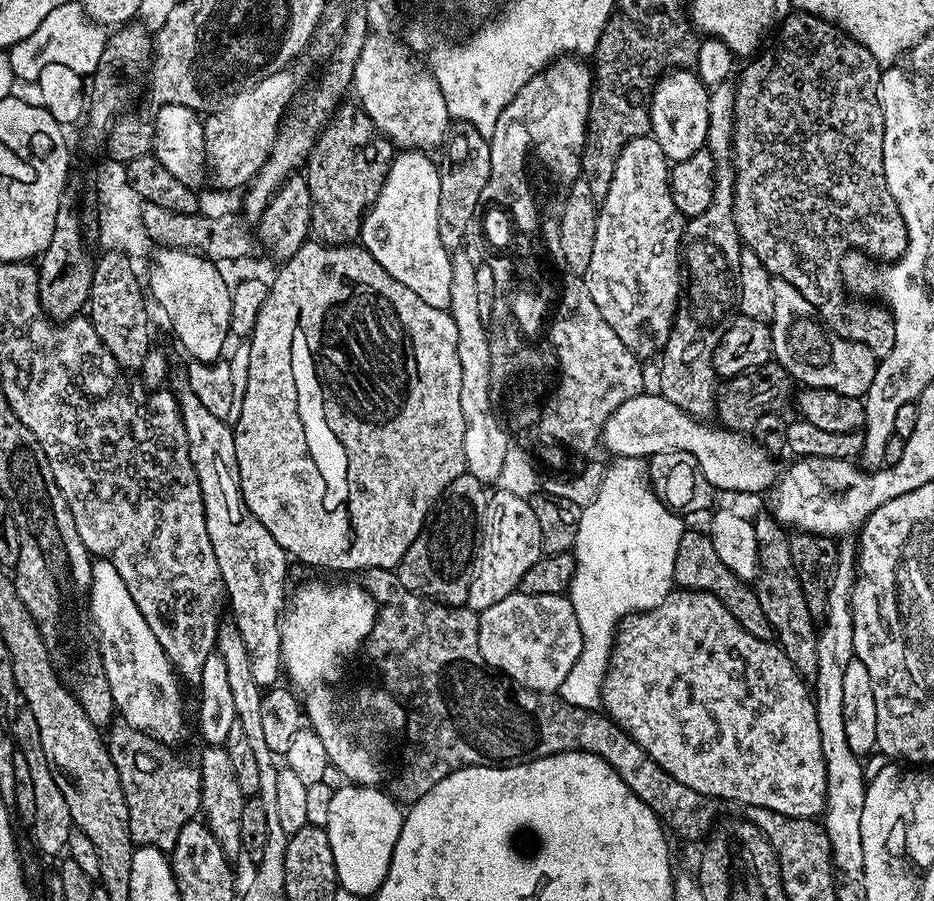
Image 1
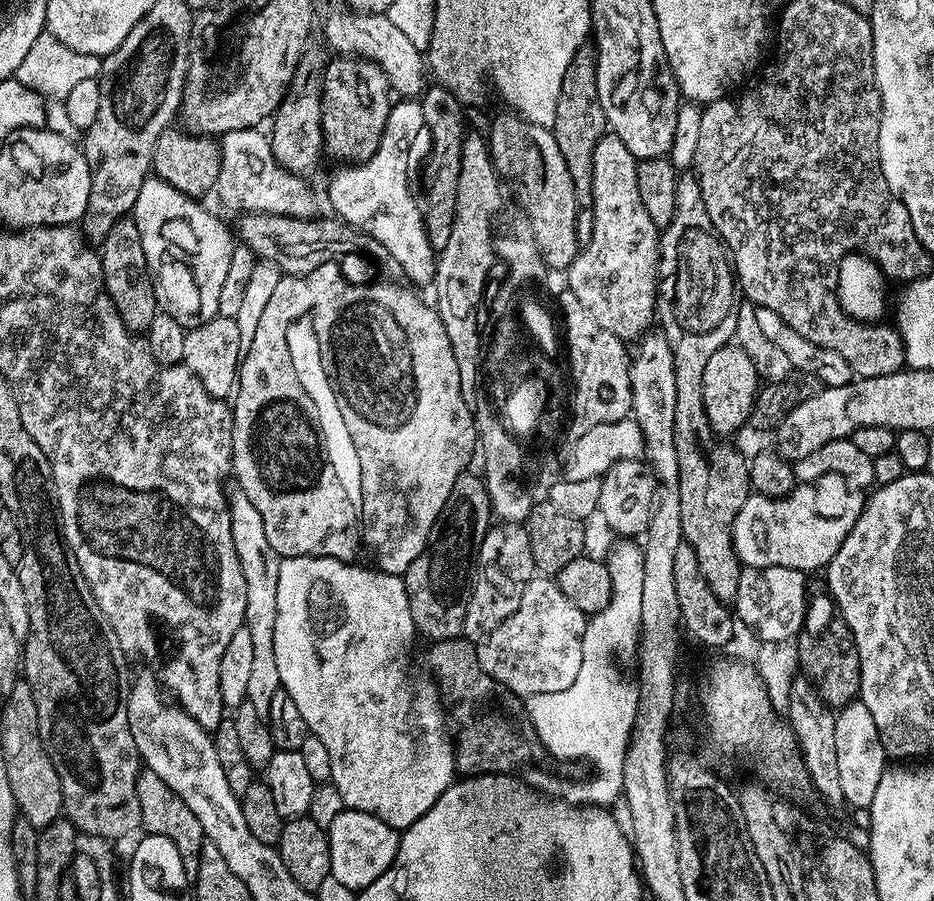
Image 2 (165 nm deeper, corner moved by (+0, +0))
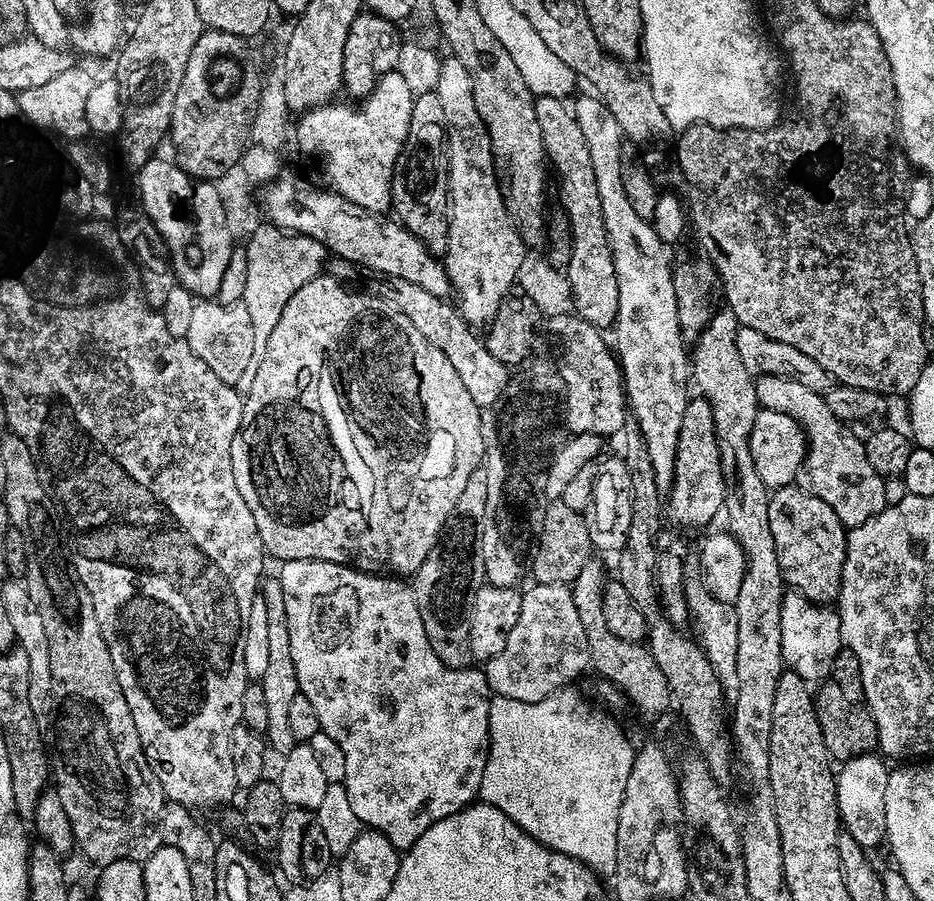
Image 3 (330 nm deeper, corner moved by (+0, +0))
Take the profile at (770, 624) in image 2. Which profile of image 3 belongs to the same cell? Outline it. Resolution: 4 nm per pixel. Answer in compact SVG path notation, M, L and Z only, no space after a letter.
M787 591L782 599L781 656L783 665L803 681L826 679L834 668L839 647L843 644L839 619L830 606L818 606L806 597Z

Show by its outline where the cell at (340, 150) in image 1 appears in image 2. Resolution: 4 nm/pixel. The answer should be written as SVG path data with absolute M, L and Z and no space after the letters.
M340 54L332 59L329 59L324 66L324 71L322 73L322 95L320 98L320 105L322 106L322 110L324 111L324 113L322 114L322 126L324 127L324 142L326 145L327 155L330 154L336 158L344 158L346 159L344 160L346 162L359 162L361 160L366 160L369 156L372 156L376 153L376 147L378 146L378 142L380 141L382 134L384 133L388 111L392 109L393 101L391 99L388 100L388 96L390 97L388 79L386 78L384 71L382 71L382 69L380 69L380 67L378 67L378 65L375 64L374 61L366 60L363 56L349 56L347 54Z

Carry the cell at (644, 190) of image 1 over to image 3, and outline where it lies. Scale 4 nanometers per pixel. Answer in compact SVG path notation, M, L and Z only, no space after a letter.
M538 96L534 100L534 114L538 118L538 130L544 143L544 155L547 163L556 171L556 176L564 180L560 184L559 207L569 218L572 232L572 253L570 254L567 277L572 291L572 303L575 315L588 324L593 324L601 330L606 326L615 325L618 314L618 284L614 274L612 252L608 248L608 239L604 223L600 217L600 203L594 182L594 166L590 163L590 150L586 150L586 138L582 138L582 130L578 127L575 116L572 115L569 105L563 99L554 96Z

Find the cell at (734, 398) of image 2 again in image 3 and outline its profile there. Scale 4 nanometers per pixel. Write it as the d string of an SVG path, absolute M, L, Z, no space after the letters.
M692 398L682 414L682 430L678 430L676 473L672 487L666 493L666 516L676 524L711 525L711 520L721 515L723 506L723 476L719 466L714 414L708 400Z

